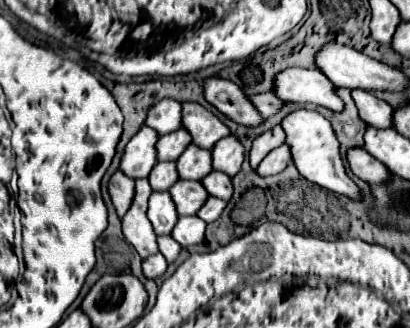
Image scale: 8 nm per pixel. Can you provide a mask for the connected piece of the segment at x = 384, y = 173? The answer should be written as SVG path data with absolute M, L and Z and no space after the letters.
M362 148L348 150L348 164L352 174L368 184L386 184L392 180L392 172Z

